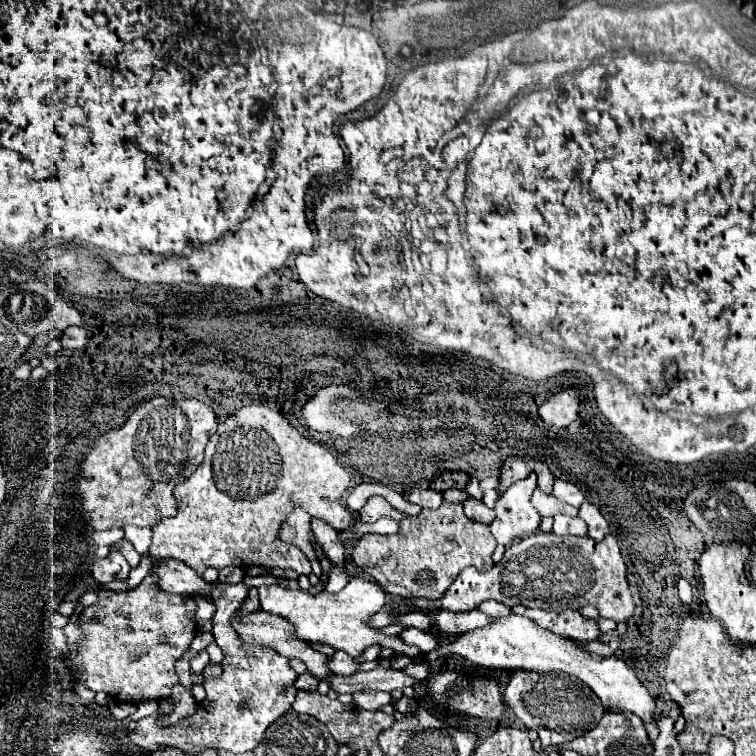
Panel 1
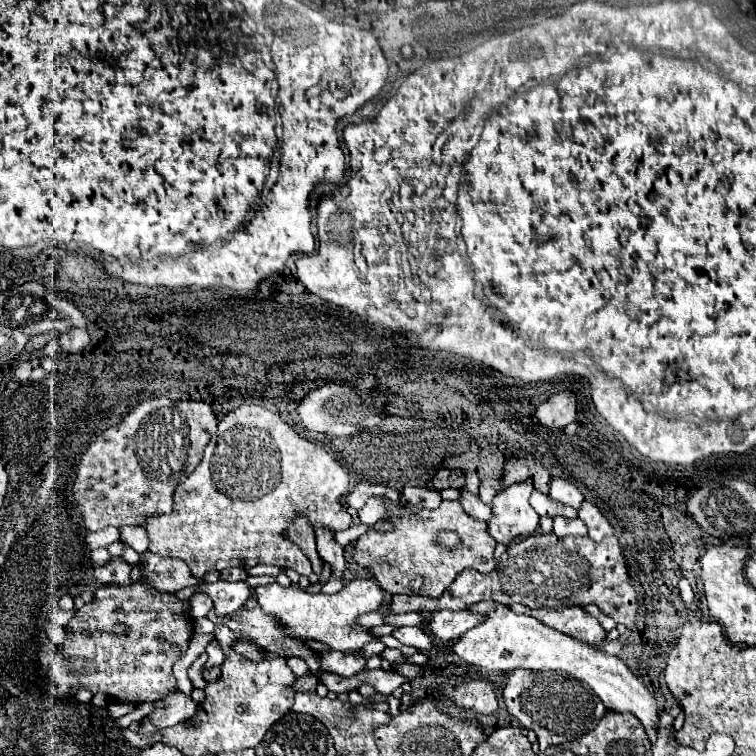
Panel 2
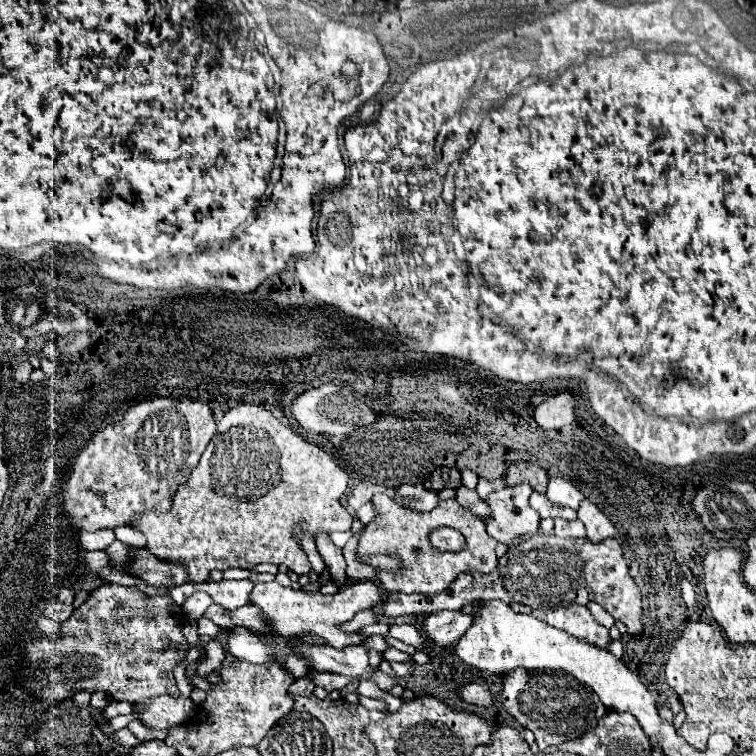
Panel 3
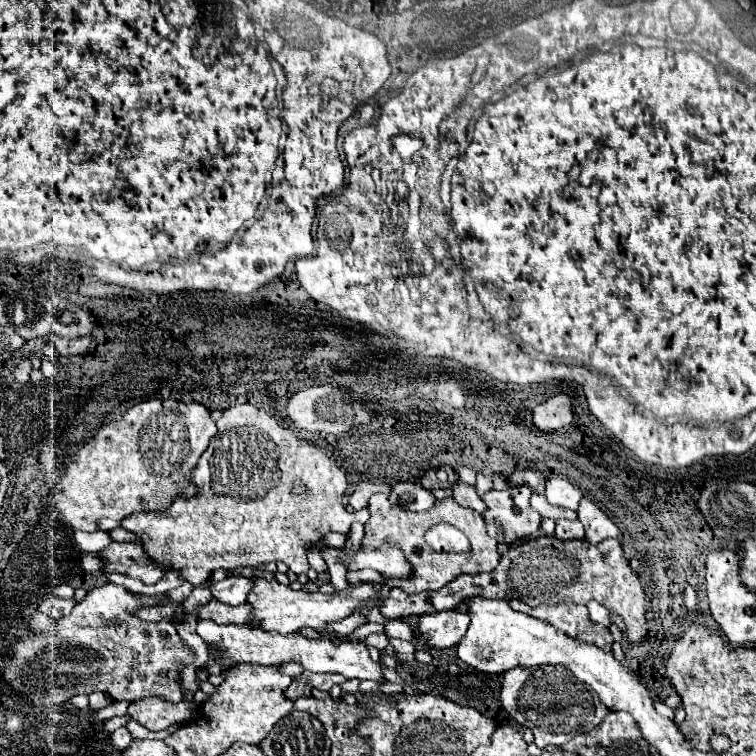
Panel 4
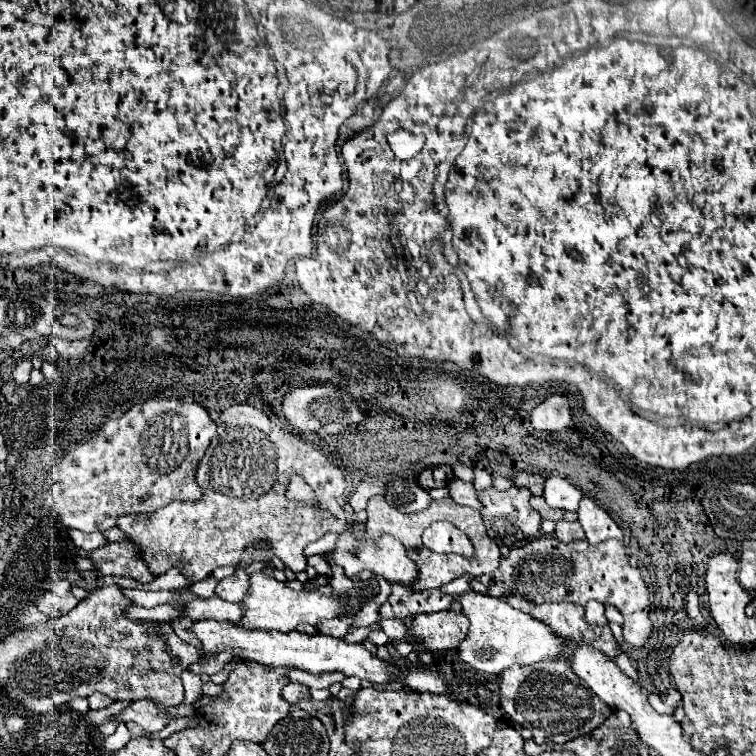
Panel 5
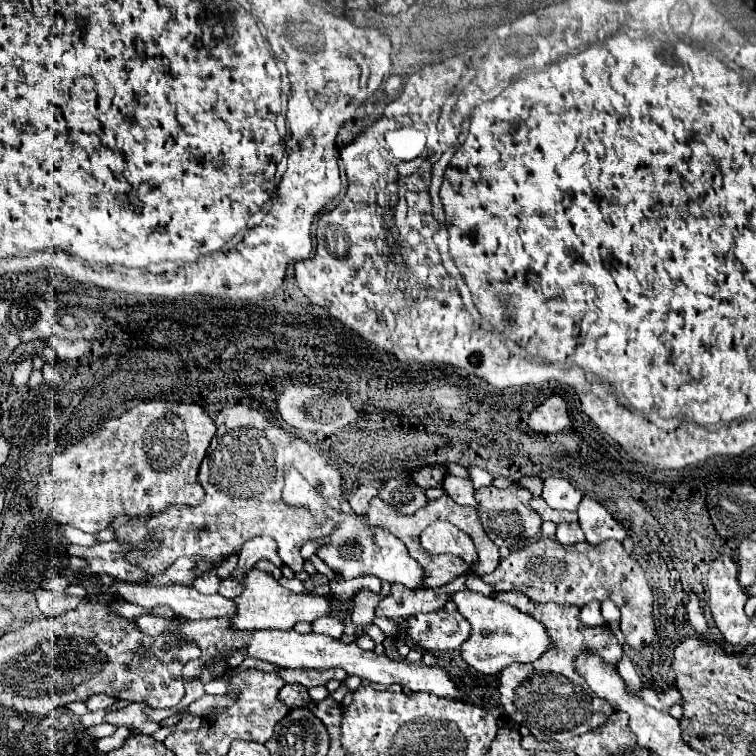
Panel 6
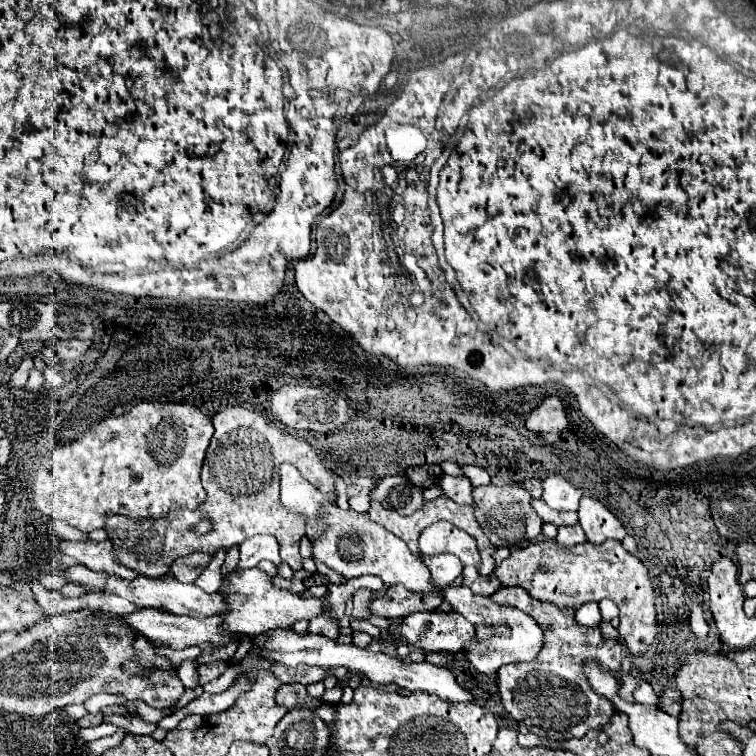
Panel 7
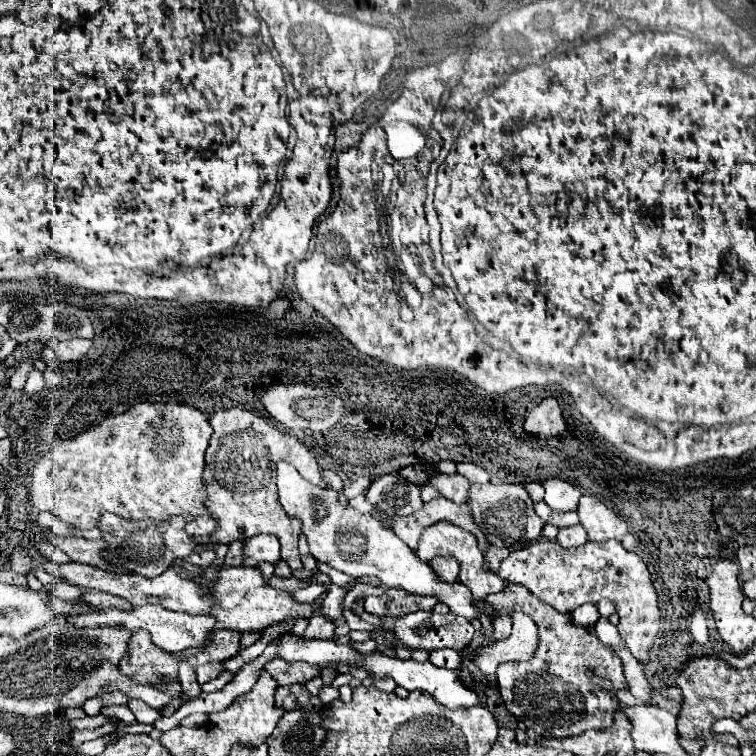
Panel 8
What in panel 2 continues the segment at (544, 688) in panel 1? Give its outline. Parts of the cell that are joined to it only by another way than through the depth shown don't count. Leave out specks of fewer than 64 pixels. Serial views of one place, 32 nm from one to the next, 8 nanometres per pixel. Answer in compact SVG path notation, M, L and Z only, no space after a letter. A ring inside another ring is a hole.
M512 670L508 672L508 682L502 692L506 710L518 718L518 722L536 732L540 752L544 752L548 746L558 746L570 740L580 738L582 734L596 728L600 718L606 714L604 704L600 704L600 698L580 680L556 674L556 672L534 672L534 670Z

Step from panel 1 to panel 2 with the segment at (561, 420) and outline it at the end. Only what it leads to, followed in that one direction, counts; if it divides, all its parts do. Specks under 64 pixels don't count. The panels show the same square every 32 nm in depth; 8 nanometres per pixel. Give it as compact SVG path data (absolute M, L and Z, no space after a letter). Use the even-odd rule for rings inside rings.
M566 390L536 408L536 418L546 428L564 428L576 420L576 396Z

